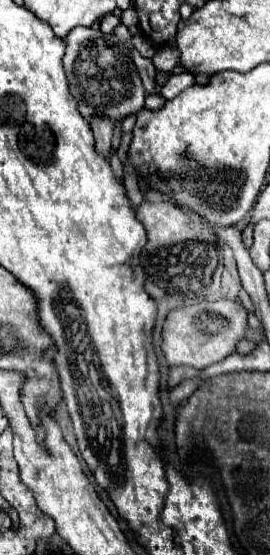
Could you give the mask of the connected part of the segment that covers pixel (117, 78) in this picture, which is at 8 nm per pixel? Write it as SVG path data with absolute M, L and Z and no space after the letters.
M88 27L72 29L66 37L64 69L70 93L78 101L78 111L86 121L104 115L106 119L112 119L112 123L120 123L128 115L136 115L144 109L146 91L140 73L132 61L130 49L114 33L106 35Z

